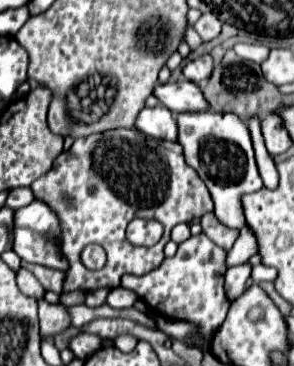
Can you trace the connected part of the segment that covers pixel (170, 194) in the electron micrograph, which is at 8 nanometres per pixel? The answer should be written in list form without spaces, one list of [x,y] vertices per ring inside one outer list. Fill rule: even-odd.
[[[114,129],[114,131],[90,135],[86,139],[76,139],[74,145],[70,147],[70,151],[62,153],[54,161],[50,173],[36,179],[30,185],[30,189],[34,193],[34,199],[44,201],[50,209],[54,209],[54,213],[60,221],[60,227],[62,227],[60,251],[70,263],[66,277],[64,277],[66,293],[76,291],[76,289],[96,291],[100,287],[116,289],[116,287],[120,287],[122,275],[150,273],[164,261],[164,245],[170,241],[172,227],[178,223],[190,223],[194,219],[200,219],[202,215],[206,215],[214,209],[204,181],[198,175],[194,175],[192,169],[188,169],[188,165],[182,157],[182,145],[178,145],[174,141],[164,143],[160,139],[146,137],[144,133],[138,133],[138,129]],[[136,217],[156,219],[164,225],[164,235],[154,247],[136,247],[126,239],[126,225]],[[88,243],[102,245],[108,255],[108,261],[100,271],[90,271],[90,269],[82,267],[80,251]]]

